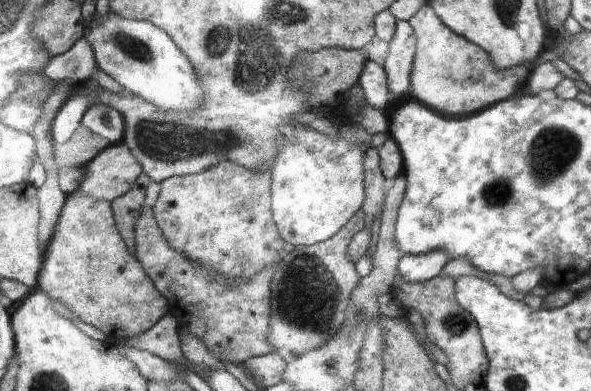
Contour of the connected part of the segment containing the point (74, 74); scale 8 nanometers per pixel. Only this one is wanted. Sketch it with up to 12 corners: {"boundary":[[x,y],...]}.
{"boundary":[[85,35],[50,57],[43,73],[69,84],[94,81],[126,94],[98,67]]}

